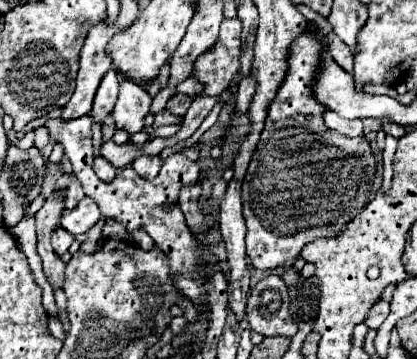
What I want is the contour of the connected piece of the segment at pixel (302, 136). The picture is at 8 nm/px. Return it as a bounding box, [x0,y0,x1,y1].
[242,33,376,269]

